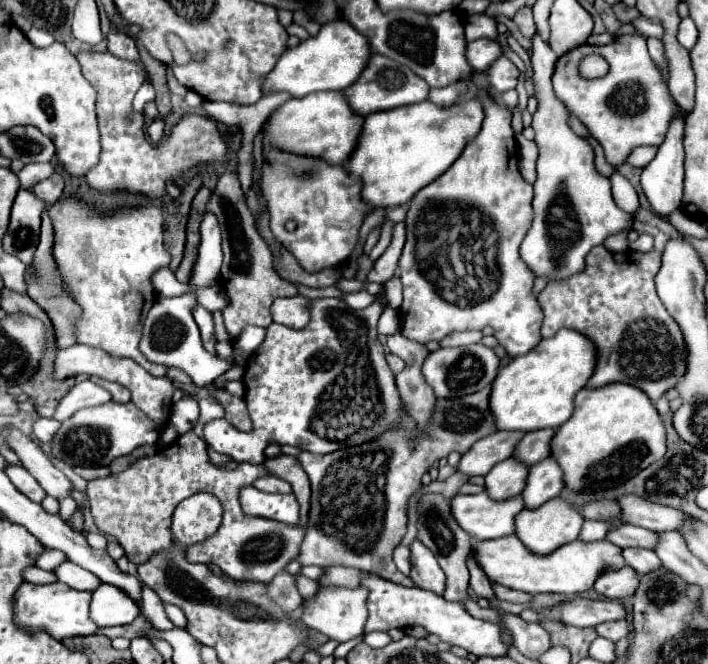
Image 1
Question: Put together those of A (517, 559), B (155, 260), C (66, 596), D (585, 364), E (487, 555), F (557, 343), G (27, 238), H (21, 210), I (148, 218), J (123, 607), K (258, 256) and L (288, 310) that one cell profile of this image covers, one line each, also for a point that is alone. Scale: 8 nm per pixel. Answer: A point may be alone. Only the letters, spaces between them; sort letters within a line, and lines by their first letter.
A E
B I
C
D F
G H
J
K
L

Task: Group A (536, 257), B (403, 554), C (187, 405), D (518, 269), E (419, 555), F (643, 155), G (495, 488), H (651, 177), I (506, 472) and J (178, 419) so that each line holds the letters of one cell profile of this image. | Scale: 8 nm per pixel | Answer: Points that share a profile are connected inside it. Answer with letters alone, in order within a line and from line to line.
A
B
C J
D
E
F
G I
H

